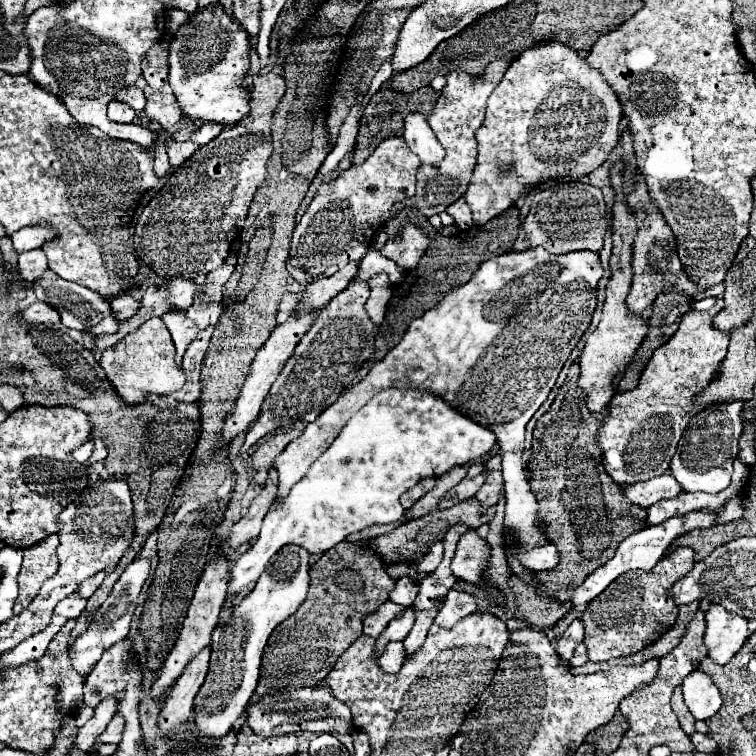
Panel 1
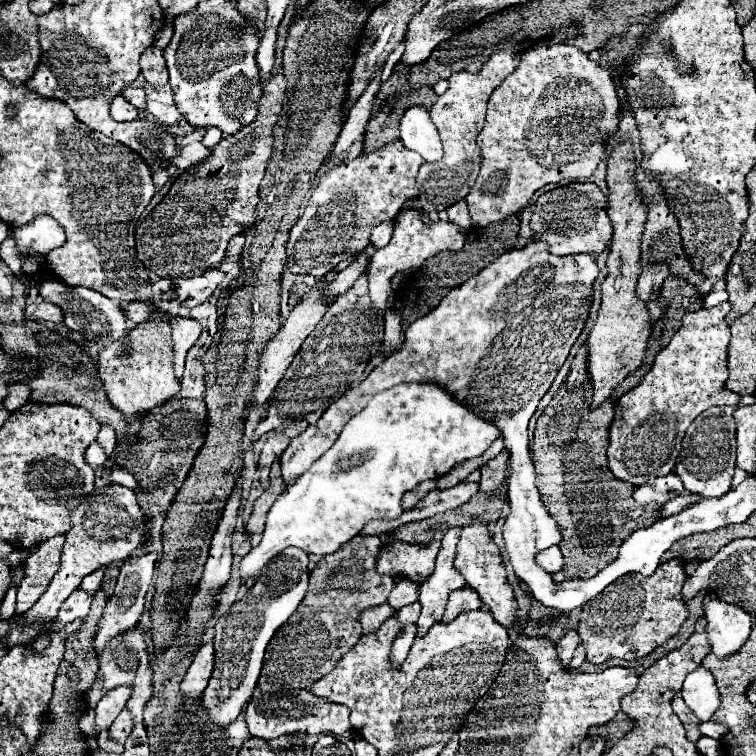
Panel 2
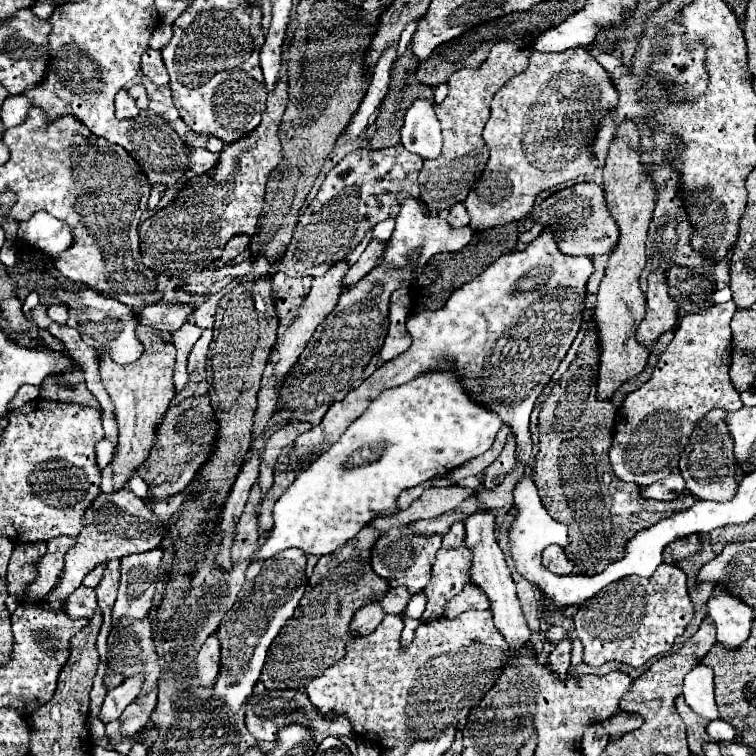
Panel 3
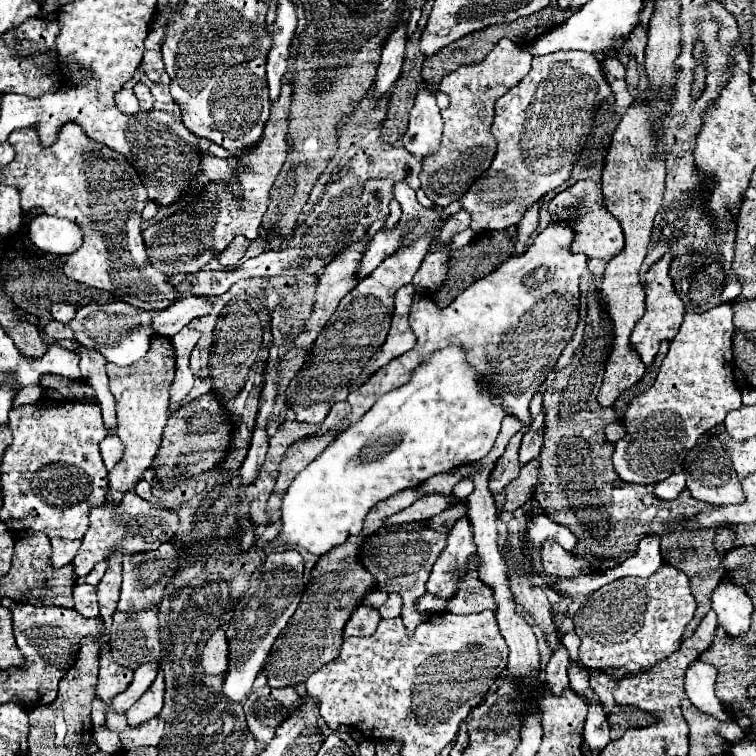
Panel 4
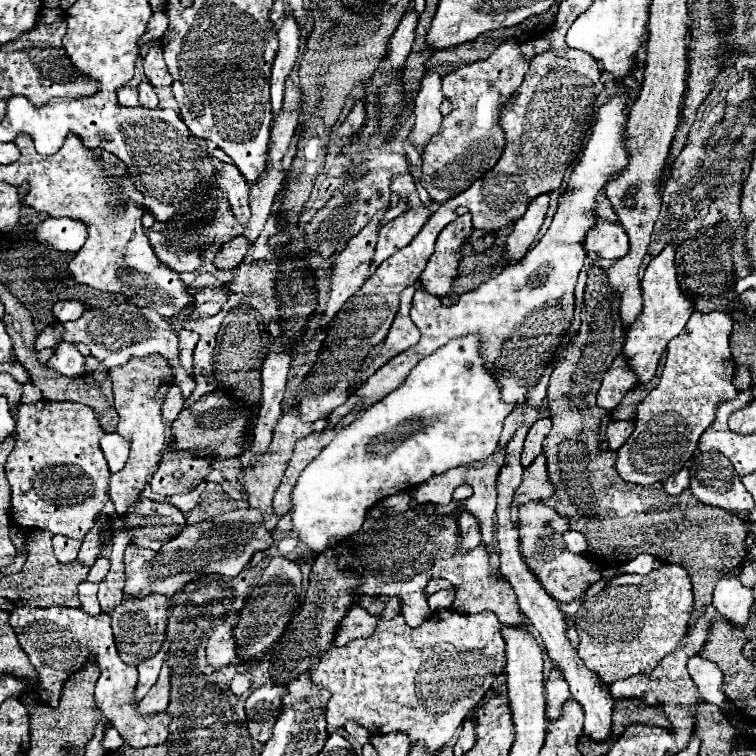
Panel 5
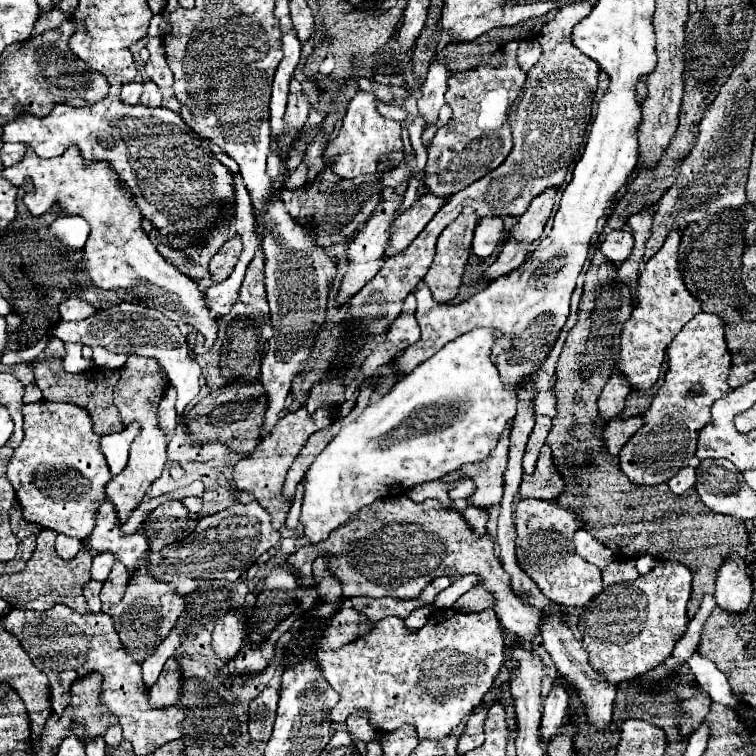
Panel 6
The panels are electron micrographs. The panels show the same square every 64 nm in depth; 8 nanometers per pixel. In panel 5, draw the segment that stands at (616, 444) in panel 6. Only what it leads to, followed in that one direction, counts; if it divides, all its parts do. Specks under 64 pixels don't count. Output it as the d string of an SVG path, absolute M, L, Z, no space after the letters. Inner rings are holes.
M612 420L606 428L606 438L608 438L608 446L612 450L618 450L624 440L630 436L632 432L632 420L630 422L620 422L620 420Z

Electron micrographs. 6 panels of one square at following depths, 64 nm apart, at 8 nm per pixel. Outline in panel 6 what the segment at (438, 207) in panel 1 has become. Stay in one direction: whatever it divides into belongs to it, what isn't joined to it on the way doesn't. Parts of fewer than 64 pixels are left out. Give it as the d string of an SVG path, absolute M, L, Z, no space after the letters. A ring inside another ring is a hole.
M508 42L504 46L502 52L504 56L508 56L508 64L504 64L504 68L482 64L472 70L456 72L448 78L446 104L454 114L434 134L428 146L428 162L424 168L424 184L434 196L446 198L464 190L472 182L498 168L512 150L512 136L506 114L512 102L518 98L526 80L526 72L520 72L520 68L516 68L516 50L518 42Z

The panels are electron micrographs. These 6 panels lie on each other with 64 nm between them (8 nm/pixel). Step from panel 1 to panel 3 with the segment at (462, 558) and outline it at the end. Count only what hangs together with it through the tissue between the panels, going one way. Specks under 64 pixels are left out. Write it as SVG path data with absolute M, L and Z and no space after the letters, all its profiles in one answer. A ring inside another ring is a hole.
M478 512L468 518L466 524L466 538L464 538L466 548L472 554L472 564L470 564L470 582L476 584L482 592L486 592L490 600L490 610L494 614L494 624L500 628L500 632L506 636L508 644L512 650L520 650L530 642L530 628L526 626L526 620L520 610L520 602L516 596L516 586L510 578L510 570L504 562L504 554L500 546L496 544L496 520L492 514Z

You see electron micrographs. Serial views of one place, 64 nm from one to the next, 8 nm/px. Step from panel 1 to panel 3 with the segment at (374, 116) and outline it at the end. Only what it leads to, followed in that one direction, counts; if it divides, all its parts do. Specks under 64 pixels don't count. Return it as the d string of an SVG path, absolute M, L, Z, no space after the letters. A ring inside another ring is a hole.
M408 48L406 54L396 60L396 68L392 68L392 84L390 84L390 88L388 88L388 96L382 100L382 106L378 108L376 122L374 122L376 128L374 128L374 134L372 134L372 138L370 138L370 148L372 148L372 150L388 148L388 146L394 146L394 144L400 142L400 126L402 126L404 114L406 114L406 110L408 110L408 106L410 106L412 102L416 102L416 100L420 100L420 98L424 98L424 100L428 98L428 100L434 102L432 88L422 86L422 84L416 82L416 76L414 76L416 68L418 68L418 60L416 60L416 56L412 56L412 52L410 52L410 48Z

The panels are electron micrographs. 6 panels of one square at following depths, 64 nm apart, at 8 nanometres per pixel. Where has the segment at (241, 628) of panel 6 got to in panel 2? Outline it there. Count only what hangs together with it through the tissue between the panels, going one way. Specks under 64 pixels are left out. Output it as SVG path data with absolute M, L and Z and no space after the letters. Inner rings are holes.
M208 640L198 648L184 680L180 682L180 694L184 706L202 694L212 674L212 668L214 668L214 648L212 648L212 640Z

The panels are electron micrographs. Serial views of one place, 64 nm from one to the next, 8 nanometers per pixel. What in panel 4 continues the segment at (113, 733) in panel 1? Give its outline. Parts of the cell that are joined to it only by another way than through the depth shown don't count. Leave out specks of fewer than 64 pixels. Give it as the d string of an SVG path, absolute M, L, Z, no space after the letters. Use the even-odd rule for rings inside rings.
M160 672L154 684L148 688L148 692L144 692L144 696L132 708L126 710L126 720L132 726L136 726L150 718L156 718L158 712L162 710L162 704L164 704L164 676Z

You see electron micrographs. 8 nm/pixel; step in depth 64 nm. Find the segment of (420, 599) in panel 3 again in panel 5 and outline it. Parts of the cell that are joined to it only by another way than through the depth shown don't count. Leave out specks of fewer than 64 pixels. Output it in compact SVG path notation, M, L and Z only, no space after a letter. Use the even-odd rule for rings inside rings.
M454 588L452 590L440 590L440 592L428 596L428 606L430 606L430 610L438 612L438 610L450 608L452 600L454 600Z

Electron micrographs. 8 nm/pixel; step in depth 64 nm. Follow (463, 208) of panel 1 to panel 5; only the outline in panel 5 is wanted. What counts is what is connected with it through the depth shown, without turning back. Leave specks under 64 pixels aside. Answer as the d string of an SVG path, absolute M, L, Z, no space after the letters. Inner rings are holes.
M462 214L450 222L436 240L434 252L416 282L416 288L434 296L448 296L452 278L458 274L462 240L472 234L472 214Z

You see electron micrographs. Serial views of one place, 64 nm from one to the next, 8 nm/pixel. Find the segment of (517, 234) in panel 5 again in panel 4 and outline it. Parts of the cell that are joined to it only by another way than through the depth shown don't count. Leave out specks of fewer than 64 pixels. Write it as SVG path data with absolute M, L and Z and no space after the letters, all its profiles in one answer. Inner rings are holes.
M534 204L532 208L528 208L528 212L524 214L524 218L520 220L516 242L524 244L532 236L532 232L536 230L536 226L538 226L538 204Z

